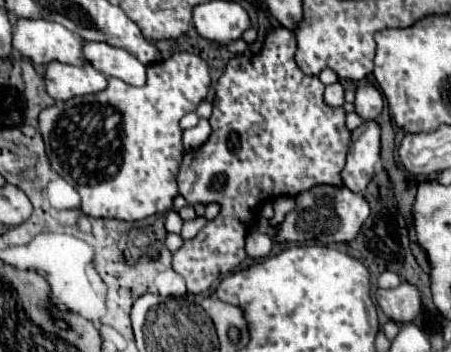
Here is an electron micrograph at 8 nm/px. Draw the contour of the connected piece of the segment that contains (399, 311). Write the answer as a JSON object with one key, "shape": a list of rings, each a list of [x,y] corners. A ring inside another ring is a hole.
{"shape":[[[402,283],[396,289],[378,289],[376,301],[384,315],[396,323],[412,321],[422,309],[420,291],[410,283]]]}

